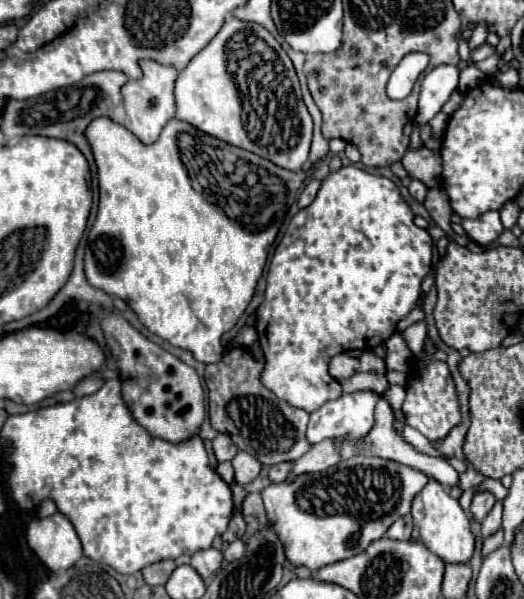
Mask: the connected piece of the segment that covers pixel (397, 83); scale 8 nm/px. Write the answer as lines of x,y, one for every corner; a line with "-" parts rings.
410,52
402,58
402,62
396,66
396,70
392,72
390,80
388,80
388,88
386,94
392,100
404,100
412,88
414,82
418,80
418,76
426,70
430,56
424,52

